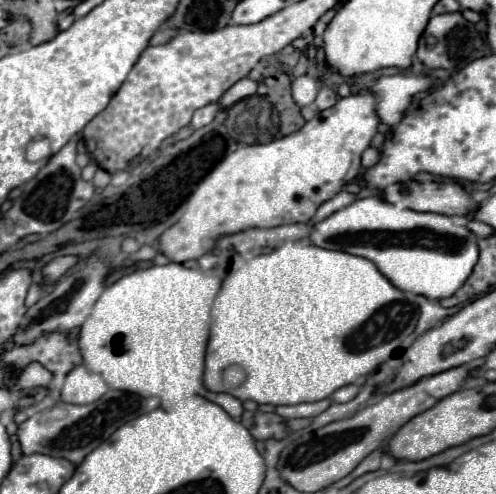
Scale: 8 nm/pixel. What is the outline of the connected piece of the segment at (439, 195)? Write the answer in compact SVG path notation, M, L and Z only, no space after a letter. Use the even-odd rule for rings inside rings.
M454 180L446 182L408 182L384 188L384 200L390 204L400 204L416 212L438 212L448 216L472 216L478 210L478 202L464 190L462 184ZM408 186L408 194L402 188Z

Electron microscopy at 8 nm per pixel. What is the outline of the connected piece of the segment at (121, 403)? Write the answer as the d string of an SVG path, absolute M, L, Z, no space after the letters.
M108 390L100 400L76 406L60 402L52 410L34 414L18 426L18 440L24 454L48 454L56 458L66 458L72 464L80 464L96 446L108 440L122 424L144 414L144 398L120 390Z

